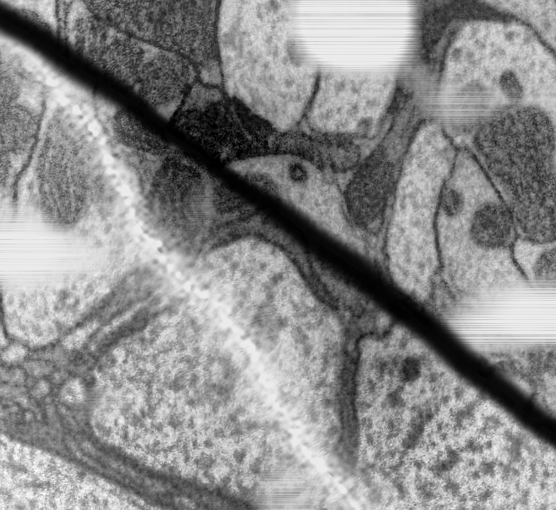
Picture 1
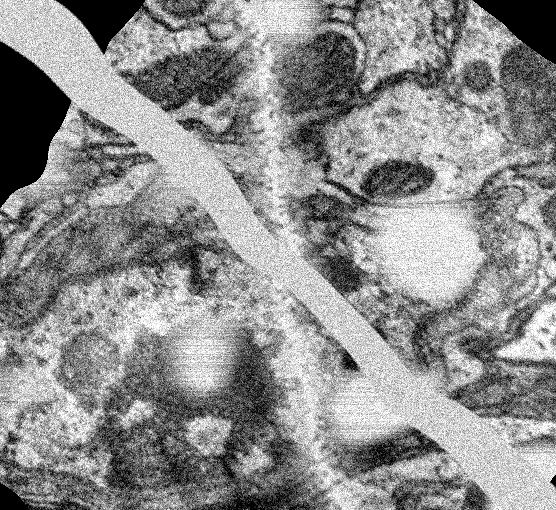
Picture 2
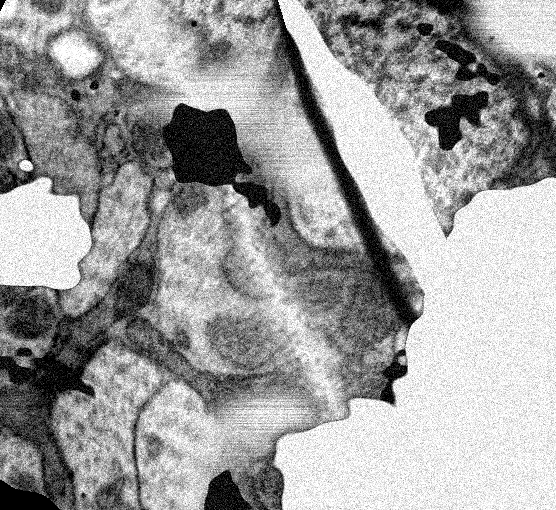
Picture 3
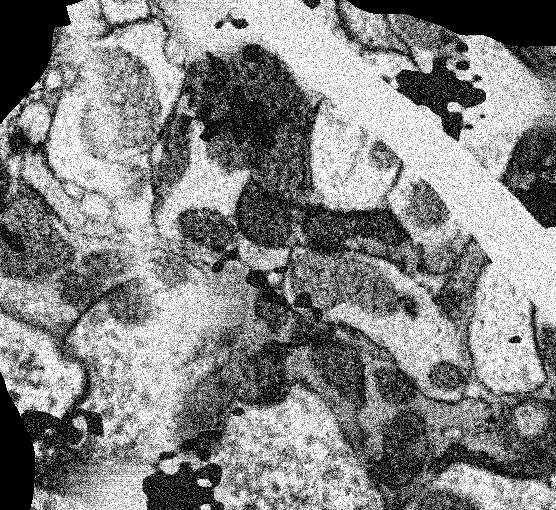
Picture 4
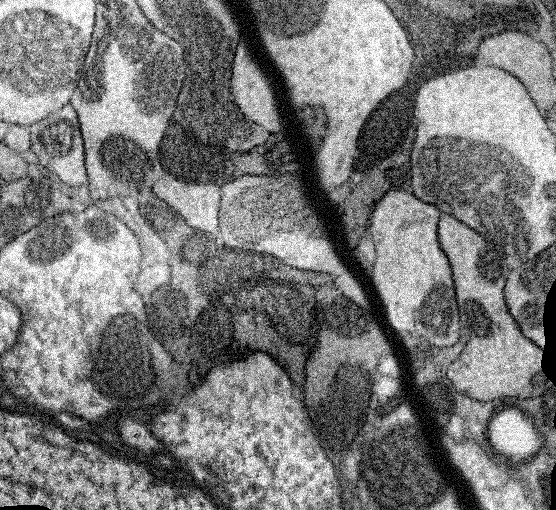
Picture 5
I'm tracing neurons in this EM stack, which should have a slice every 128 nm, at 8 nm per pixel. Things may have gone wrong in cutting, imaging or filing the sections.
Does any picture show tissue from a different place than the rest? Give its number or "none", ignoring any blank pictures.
2

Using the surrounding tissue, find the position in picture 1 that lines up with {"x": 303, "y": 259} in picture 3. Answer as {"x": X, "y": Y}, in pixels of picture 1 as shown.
{"x": 255, "y": 230}

